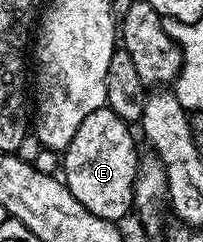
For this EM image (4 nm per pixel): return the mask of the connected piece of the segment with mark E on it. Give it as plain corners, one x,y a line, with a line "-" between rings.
105,105
94,109
82,125
78,125
78,133
74,133
74,141
62,152
62,181
94,213
103,219
120,221
124,214
133,210
132,194
136,180
136,160
138,146
132,140
129,124
125,123

